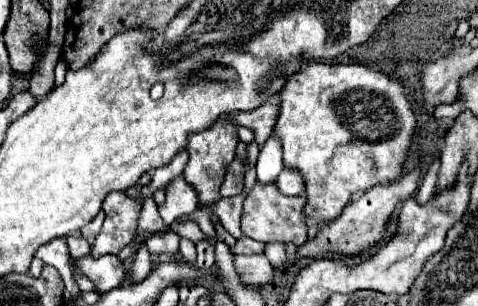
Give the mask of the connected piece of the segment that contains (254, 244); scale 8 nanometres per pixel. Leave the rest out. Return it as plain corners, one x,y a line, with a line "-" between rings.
241,236
237,240
237,244
231,248
233,254
263,254
263,242
257,242
257,240
251,240
247,236

